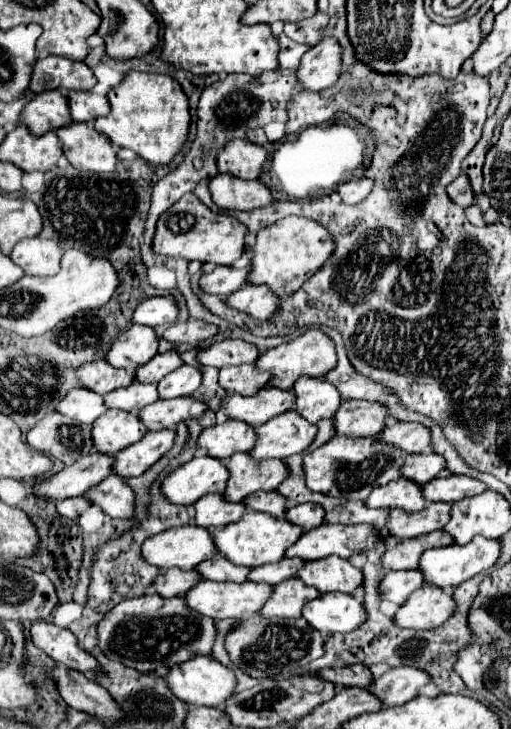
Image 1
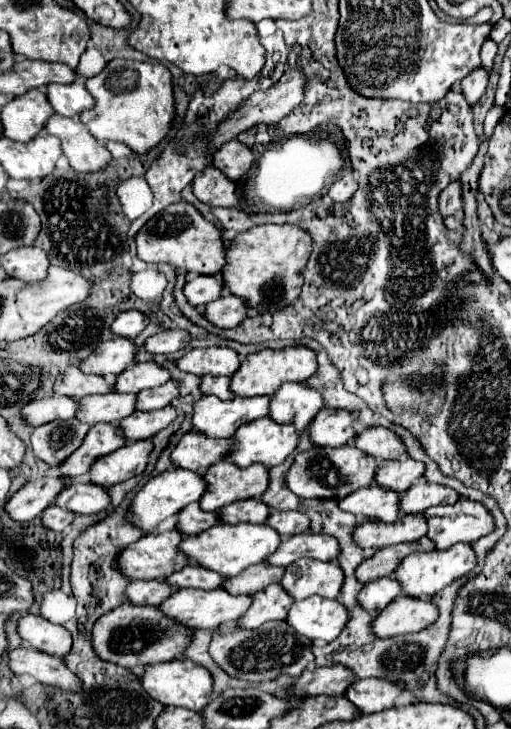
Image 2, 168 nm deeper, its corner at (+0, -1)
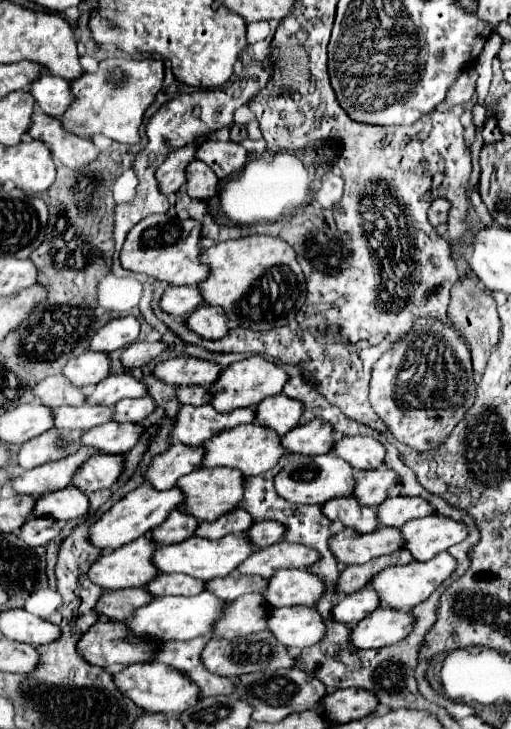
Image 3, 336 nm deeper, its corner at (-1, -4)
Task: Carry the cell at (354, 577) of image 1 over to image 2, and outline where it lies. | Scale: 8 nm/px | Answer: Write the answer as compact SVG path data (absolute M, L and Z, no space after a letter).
M301 558L285 568L281 586L293 596L293 600L303 600L313 594L337 598L343 586L343 572L335 562Z

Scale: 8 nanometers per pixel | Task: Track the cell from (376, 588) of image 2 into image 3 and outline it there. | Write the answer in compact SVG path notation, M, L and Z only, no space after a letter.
M364 587L362 591L356 591L352 595L346 595L344 599L338 601L338 605L334 605L334 619L338 619L340 623L348 623L350 621L362 621L366 615L370 615L370 611L380 607L380 597L372 587Z

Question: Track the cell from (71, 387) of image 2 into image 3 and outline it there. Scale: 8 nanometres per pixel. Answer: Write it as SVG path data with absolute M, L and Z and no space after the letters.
M64 375L46 377L38 383L34 393L42 403L46 403L52 409L60 405L84 405L88 399L84 387L72 385Z

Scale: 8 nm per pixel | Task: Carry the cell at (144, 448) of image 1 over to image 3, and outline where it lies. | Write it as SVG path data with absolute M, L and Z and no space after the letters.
M92 455L80 471L76 471L72 485L84 493L110 489L124 471L122 455Z

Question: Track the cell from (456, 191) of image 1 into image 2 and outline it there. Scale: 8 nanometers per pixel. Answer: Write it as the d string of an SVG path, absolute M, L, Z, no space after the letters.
M453 182L449 184L441 196L439 196L439 212L443 218L459 214L463 210L463 200L461 200L461 184Z

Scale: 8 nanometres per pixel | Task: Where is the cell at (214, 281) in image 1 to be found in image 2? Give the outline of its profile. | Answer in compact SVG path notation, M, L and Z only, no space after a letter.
M197 276L195 280L183 286L183 294L187 302L195 308L203 308L205 304L217 300L221 296L223 284L219 276Z

